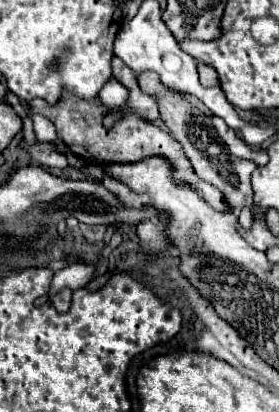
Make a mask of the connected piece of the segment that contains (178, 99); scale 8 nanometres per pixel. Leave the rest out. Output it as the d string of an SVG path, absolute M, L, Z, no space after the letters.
M142 71L142 75L138 75L138 85L140 85L142 93L148 93L148 95L156 97L158 109L160 109L160 119L170 129L170 135L184 147L184 153L190 159L192 169L196 171L196 175L202 177L204 181L212 183L214 187L218 187L230 209L234 209L234 211L240 211L242 207L252 209L250 175L254 173L256 163L234 157L228 151L228 145L218 137L218 133L216 133L216 129L210 121L210 115L206 111L194 107L190 101L186 101L184 93L178 93L178 91L166 87L158 79L158 75L154 75L154 71Z

